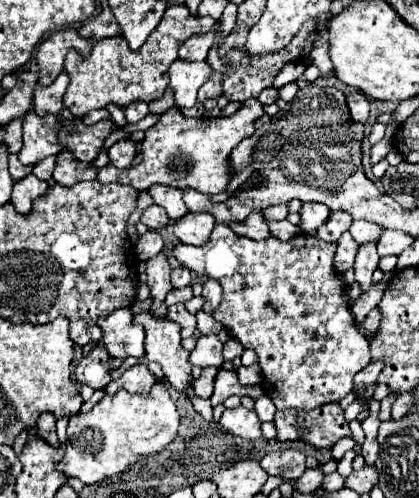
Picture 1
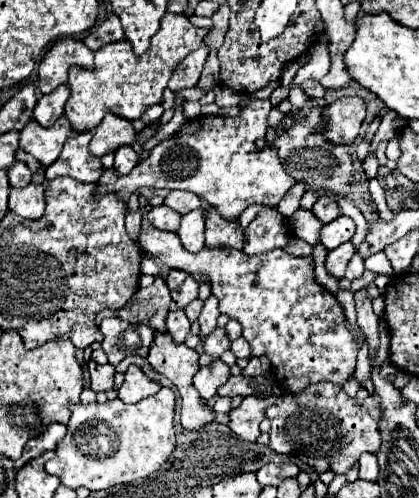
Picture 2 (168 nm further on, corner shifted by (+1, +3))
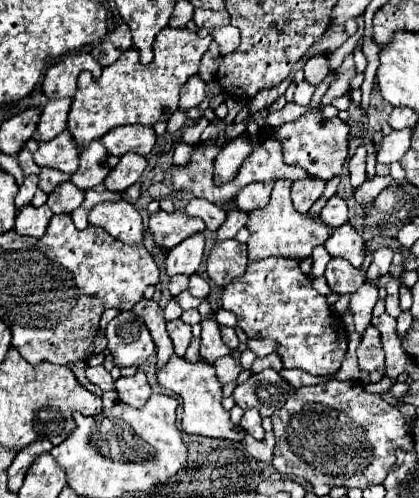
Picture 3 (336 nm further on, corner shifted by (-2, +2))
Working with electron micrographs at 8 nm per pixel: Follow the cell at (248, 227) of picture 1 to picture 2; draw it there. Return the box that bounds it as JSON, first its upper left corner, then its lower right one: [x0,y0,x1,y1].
[244,208,290,256]

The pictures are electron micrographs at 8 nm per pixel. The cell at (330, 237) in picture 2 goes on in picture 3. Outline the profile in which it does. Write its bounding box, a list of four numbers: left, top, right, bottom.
[325,223,365,267]

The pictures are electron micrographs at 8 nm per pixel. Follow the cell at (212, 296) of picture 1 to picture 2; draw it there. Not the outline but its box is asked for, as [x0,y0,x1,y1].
[198,294,220,336]

